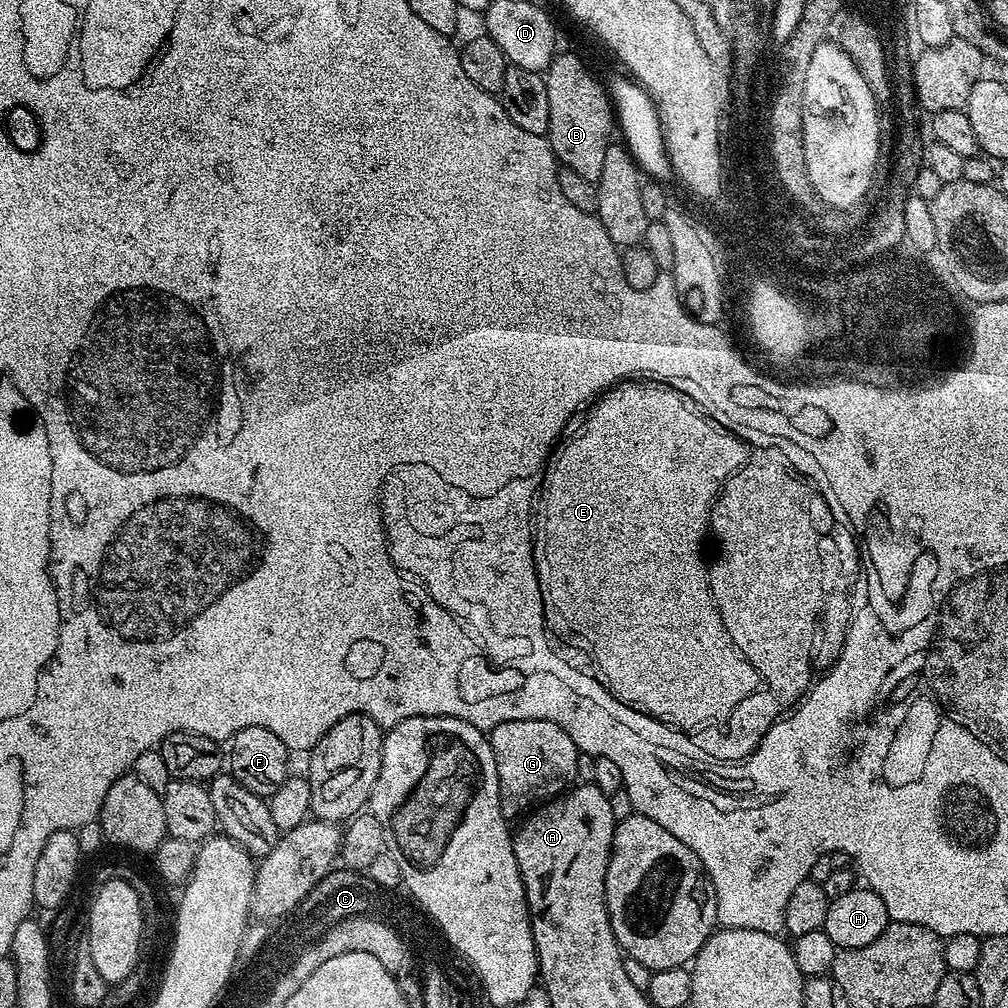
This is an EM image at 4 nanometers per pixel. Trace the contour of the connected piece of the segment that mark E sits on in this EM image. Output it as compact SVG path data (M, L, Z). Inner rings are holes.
M652 378L625 379L607 389L575 423L564 429L549 455L548 463L544 465L544 479L538 493L538 511L534 516L532 557L536 563L542 602L546 605L546 622L552 627L553 633L557 637L569 636L574 643L592 651L592 656L600 667L599 675L614 698L618 698L618 702L626 702L626 706L634 706L637 710L650 714L658 722L672 719L675 725L692 731L693 725L702 718L706 720L716 715L730 715L736 702L742 702L744 693L752 695L755 692L756 676L739 659L736 650L727 644L724 629L721 628L716 612L713 612L708 596L708 591L712 589L708 581L709 565L706 560L704 564L704 552L700 549L704 544L704 535L707 537L710 532L712 505L724 483L748 461L750 448L735 436L737 433L727 423L721 422L715 415L707 416L696 405L695 395L687 396L676 388L679 387L668 382L657 382Z

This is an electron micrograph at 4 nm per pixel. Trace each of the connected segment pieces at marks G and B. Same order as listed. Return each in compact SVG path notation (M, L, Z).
M502 722L497 728L491 729L490 739L498 770L500 799L509 809L547 802L569 791L577 783L578 758L582 753L574 746L570 734L566 734L566 730L562 730L554 722Z
M561 51L552 57L550 66L543 73L546 98L550 102L550 126L546 133L557 161L563 167L582 174L582 178L597 181L602 174L606 150L613 143L614 111L609 89L584 65L580 56Z

